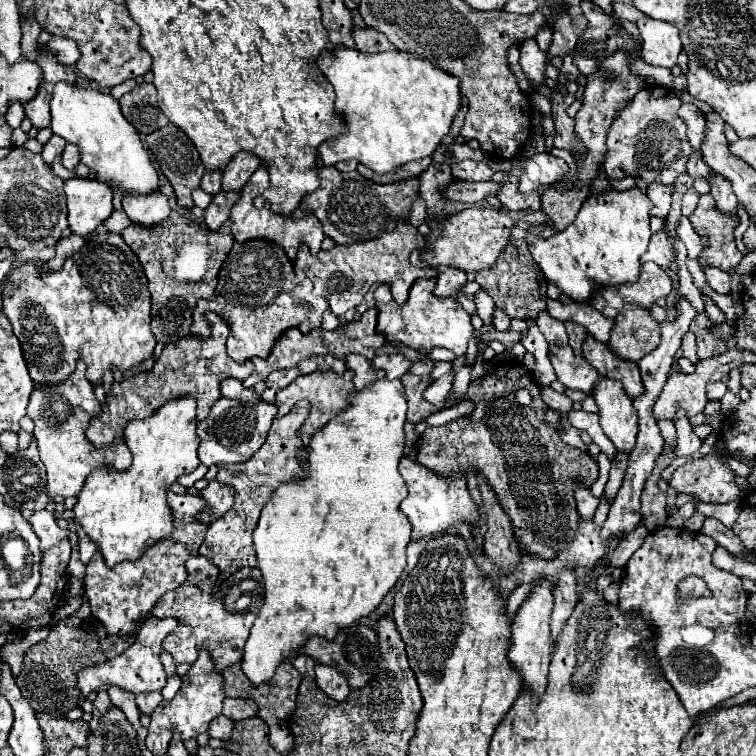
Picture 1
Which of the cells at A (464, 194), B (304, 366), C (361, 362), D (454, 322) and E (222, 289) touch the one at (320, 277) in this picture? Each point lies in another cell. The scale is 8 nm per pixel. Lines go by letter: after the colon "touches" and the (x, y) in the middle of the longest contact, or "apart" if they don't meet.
A: apart
B: apart
C: apart
D: touches (392, 294)
E: touches (314, 292)

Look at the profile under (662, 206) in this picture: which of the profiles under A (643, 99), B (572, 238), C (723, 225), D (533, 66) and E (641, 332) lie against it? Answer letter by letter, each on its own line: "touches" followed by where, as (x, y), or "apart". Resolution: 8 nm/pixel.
A: touches (660, 182)
B: touches (652, 202)
C: apart
D: apart
E: apart

